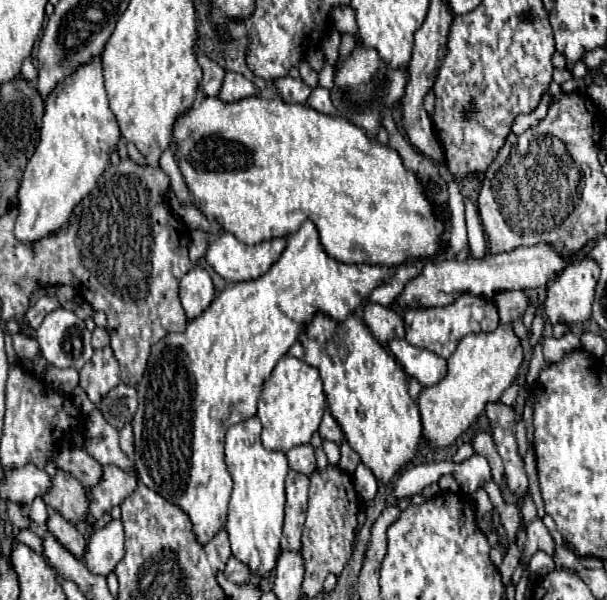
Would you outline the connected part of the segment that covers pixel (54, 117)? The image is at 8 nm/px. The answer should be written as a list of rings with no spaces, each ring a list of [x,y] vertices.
[[[94,58],[94,62],[78,66],[66,82],[58,82],[46,98],[40,142],[24,170],[18,190],[16,238],[32,244],[62,228],[68,222],[72,208],[96,186],[108,166],[108,156],[118,148],[118,142],[120,130],[118,120],[108,106],[102,60]]]

